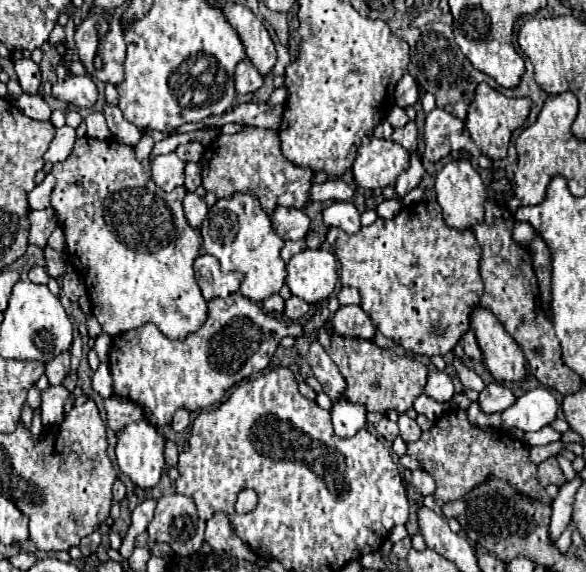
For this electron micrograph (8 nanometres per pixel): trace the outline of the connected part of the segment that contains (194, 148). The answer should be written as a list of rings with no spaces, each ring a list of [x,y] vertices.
[[[192,140],[184,146],[180,146],[176,150],[176,154],[184,160],[184,162],[198,162],[202,158],[202,152],[204,152],[204,146],[198,142],[198,140]]]

